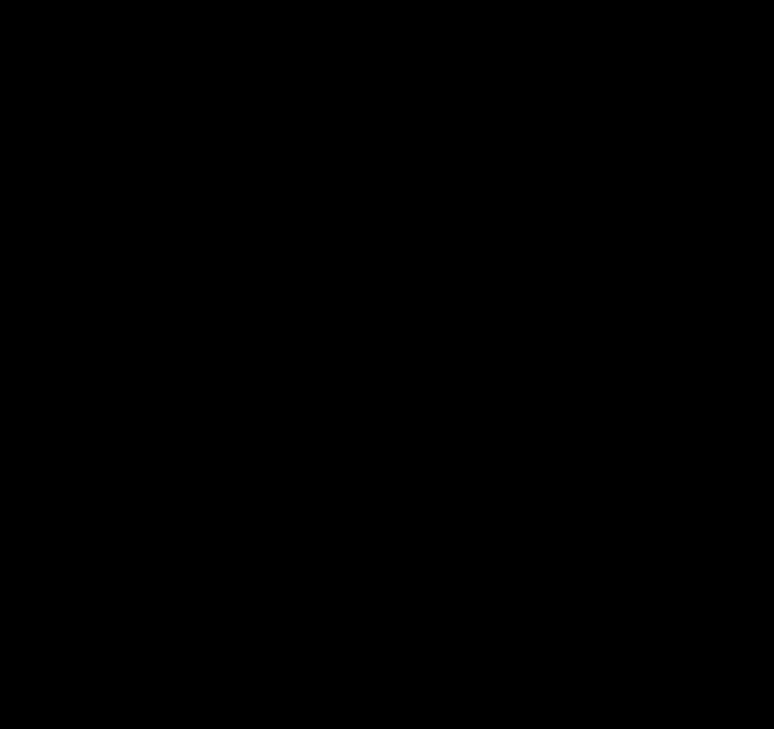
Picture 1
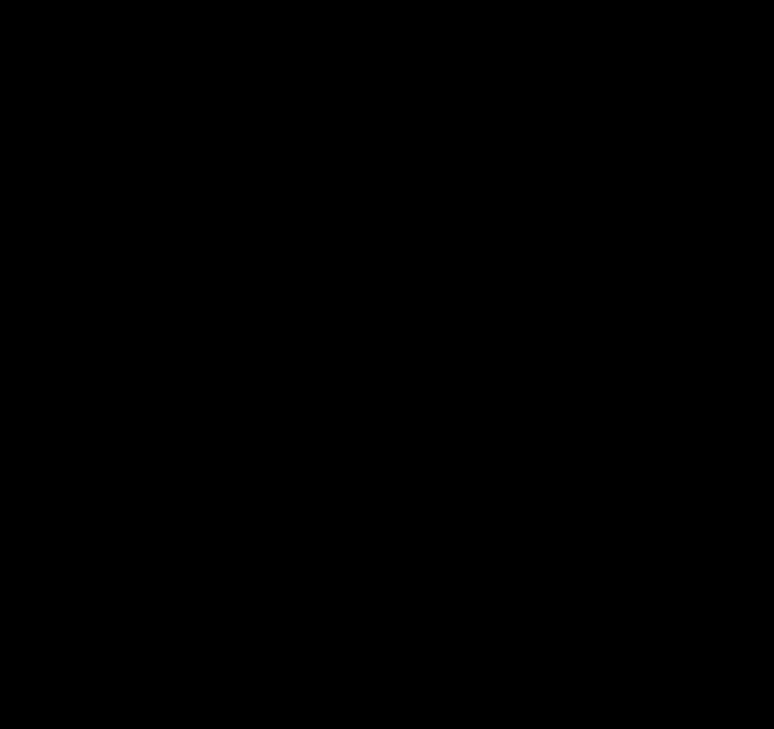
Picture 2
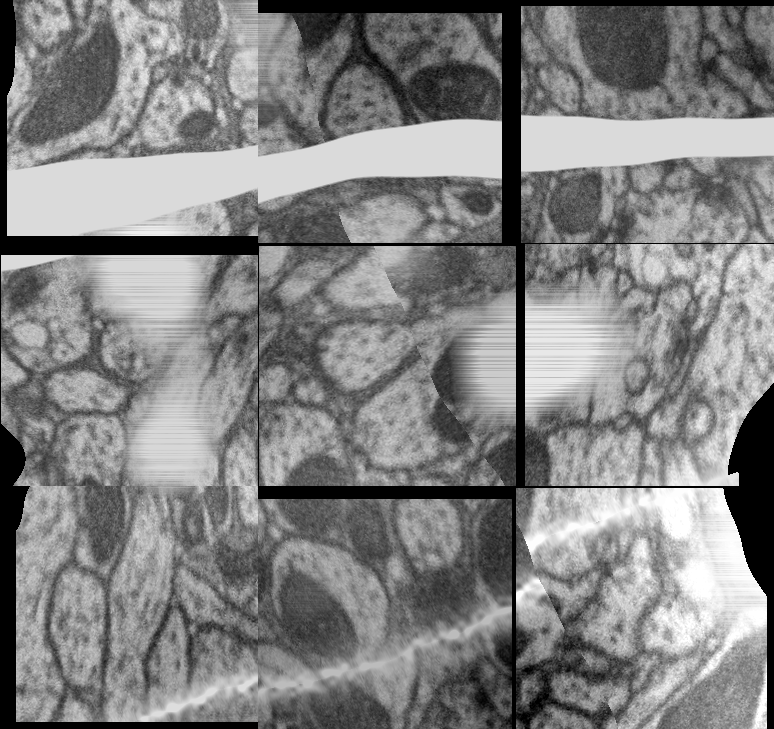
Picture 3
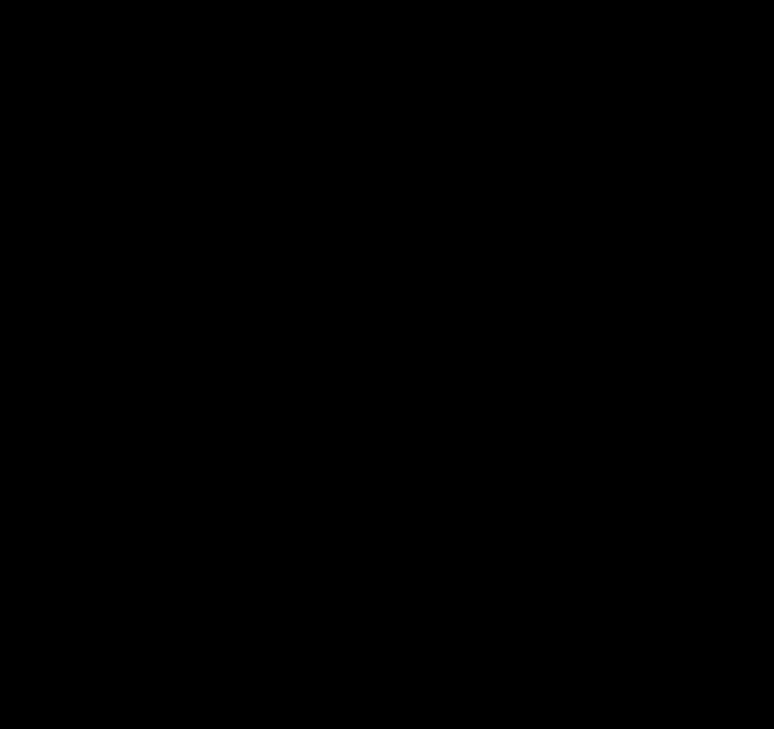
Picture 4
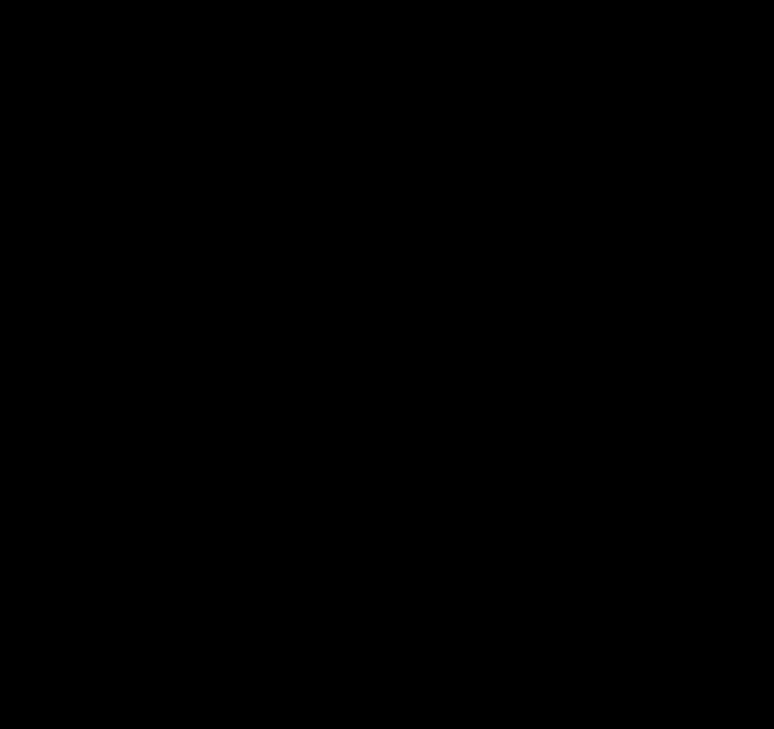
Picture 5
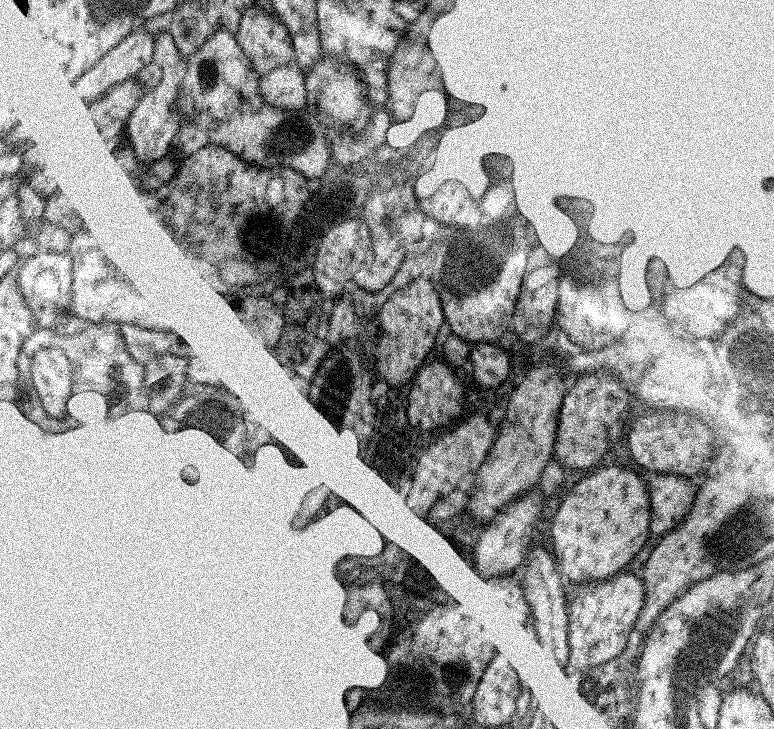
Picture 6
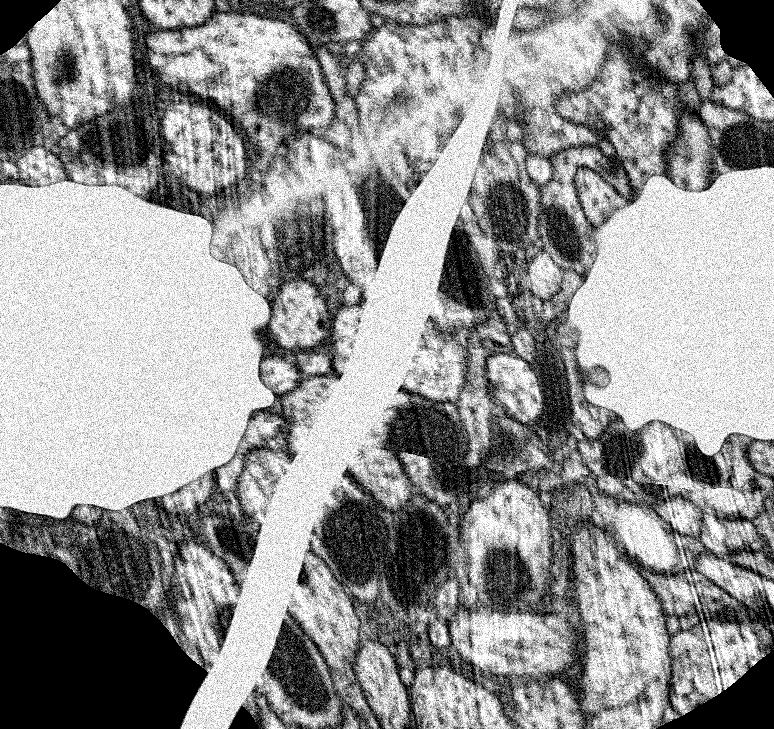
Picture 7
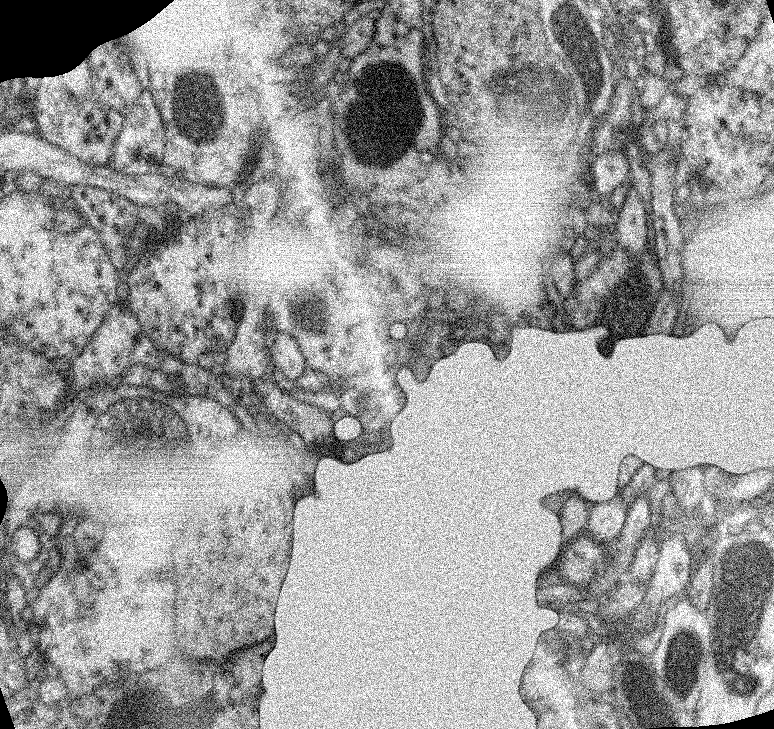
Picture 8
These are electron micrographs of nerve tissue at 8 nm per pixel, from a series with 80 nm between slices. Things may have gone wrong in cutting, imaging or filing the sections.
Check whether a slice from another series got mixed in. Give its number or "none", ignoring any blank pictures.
8

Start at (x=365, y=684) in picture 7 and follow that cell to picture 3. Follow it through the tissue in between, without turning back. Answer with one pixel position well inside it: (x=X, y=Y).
(x=169, y=665)

